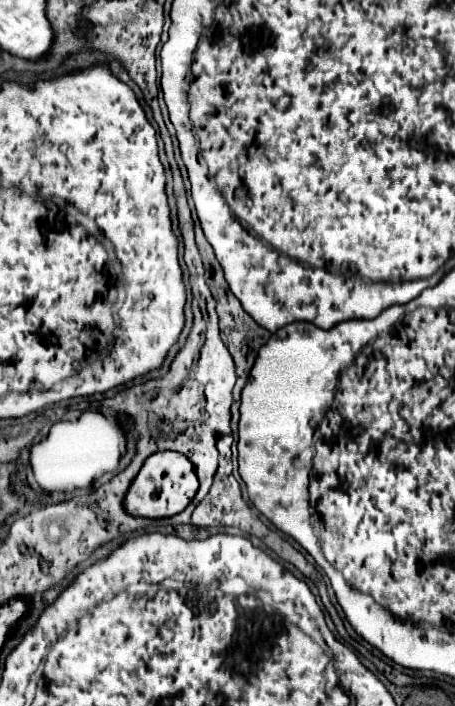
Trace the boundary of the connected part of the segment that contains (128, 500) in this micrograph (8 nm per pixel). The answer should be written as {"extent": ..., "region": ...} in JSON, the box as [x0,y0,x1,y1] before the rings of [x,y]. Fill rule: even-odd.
{"extent":[125,451,199,519],"region":[[[159,451],[145,461],[139,475],[135,477],[135,483],[131,483],[131,489],[127,491],[125,497],[125,509],[137,517],[151,517],[151,519],[171,517],[181,513],[189,505],[189,501],[197,493],[197,487],[199,483],[195,467],[185,455],[175,451]]]}

